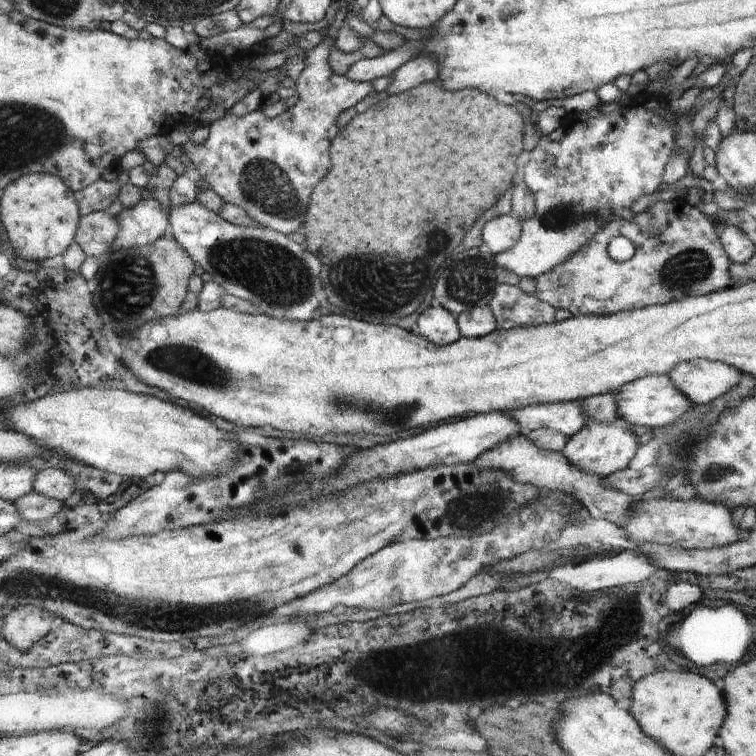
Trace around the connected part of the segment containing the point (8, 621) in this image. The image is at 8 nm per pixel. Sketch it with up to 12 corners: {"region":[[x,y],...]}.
{"region":[[20,605],[3,617],[4,638],[18,650],[52,630],[55,614]]}

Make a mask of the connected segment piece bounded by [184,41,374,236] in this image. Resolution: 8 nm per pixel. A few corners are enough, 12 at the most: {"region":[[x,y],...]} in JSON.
{"region":[[306,54],[298,103],[228,112],[184,152],[224,203],[288,236],[338,116],[374,91]]}

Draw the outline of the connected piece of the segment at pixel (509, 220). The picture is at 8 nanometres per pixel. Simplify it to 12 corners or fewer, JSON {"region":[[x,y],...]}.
{"region":[[512,213],[482,226],[481,240],[494,257],[514,248],[520,221]]}

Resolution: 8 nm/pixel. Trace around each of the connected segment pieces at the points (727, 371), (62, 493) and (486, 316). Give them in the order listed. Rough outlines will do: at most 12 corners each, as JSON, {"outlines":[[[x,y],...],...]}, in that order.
{"outlines":[[[682,362],[667,376],[695,406],[728,393],[742,373],[727,363]],[[37,472],[33,492],[64,503],[76,480],[69,472]],[[490,306],[464,310],[458,318],[464,337],[486,337],[498,328]]]}

